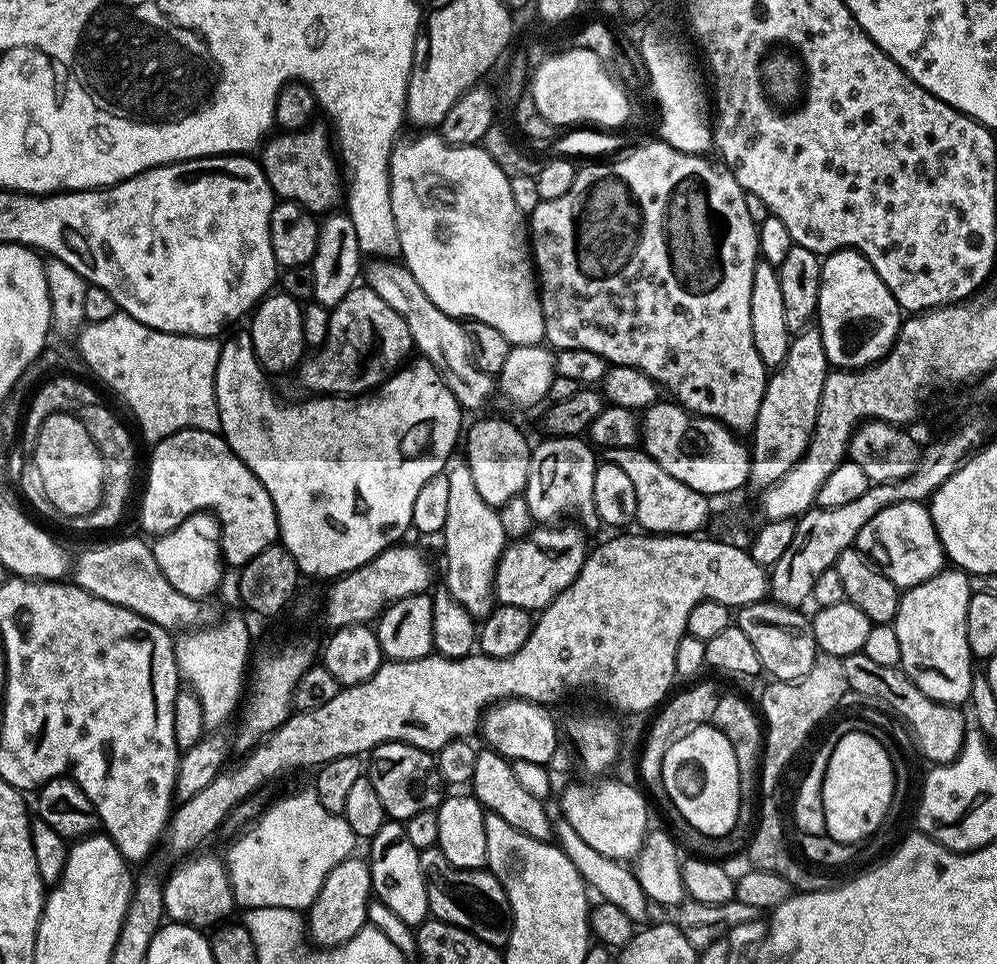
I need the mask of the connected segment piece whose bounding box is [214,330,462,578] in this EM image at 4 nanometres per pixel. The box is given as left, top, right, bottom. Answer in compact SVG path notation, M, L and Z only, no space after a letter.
M251 331L236 332L227 341L220 345L218 354L218 370L214 374L214 394L218 402L218 418L220 419L219 435L238 454L238 458L248 467L266 486L270 498L274 502L274 510L278 518L280 527L279 543L283 544L286 550L294 558L294 562L305 577L308 576L328 576L335 578L344 576L347 572L353 572L355 568L360 568L366 562L370 562L380 552L385 552L387 548L394 544L399 544L405 539L404 536L412 528L412 515L414 514L414 498L418 498L418 490L430 482L430 478L441 475L449 467L453 459L452 451L456 448L456 439L461 439L460 415L462 409L454 398L454 394L446 386L446 382L440 377L440 371L423 358L412 358L403 366L396 369L387 380L378 388L373 388L371 392L361 395L359 399L347 396L326 396L323 394L313 395L308 400L300 400L297 404L279 404L276 396L272 393L272 388L268 385L269 377L263 368L260 367L258 358L254 354Z

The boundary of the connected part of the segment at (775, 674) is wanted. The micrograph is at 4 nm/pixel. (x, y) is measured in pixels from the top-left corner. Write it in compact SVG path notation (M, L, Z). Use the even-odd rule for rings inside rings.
M768 598L747 604L735 613L735 627L750 638L754 651L758 653L761 669L769 672L772 680L797 680L810 670L810 666L814 666L818 649L812 621L802 613L800 608L787 608L785 604L777 604Z

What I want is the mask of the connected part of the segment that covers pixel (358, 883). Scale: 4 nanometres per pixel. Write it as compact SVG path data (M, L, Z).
M347 858L338 865L334 865L325 878L321 892L318 894L316 901L306 912L306 928L310 933L311 939L317 940L317 945L326 948L335 948L337 944L344 944L354 934L358 934L368 924L368 905L373 899L372 890L372 869L367 863L364 864L357 858Z

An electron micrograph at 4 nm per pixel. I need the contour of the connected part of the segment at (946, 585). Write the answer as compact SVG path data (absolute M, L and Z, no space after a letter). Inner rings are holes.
M945 567L934 578L903 589L894 621L898 646L902 646L900 667L926 698L953 706L963 705L972 694L974 657L966 642L966 606L974 591L971 582L969 573Z

